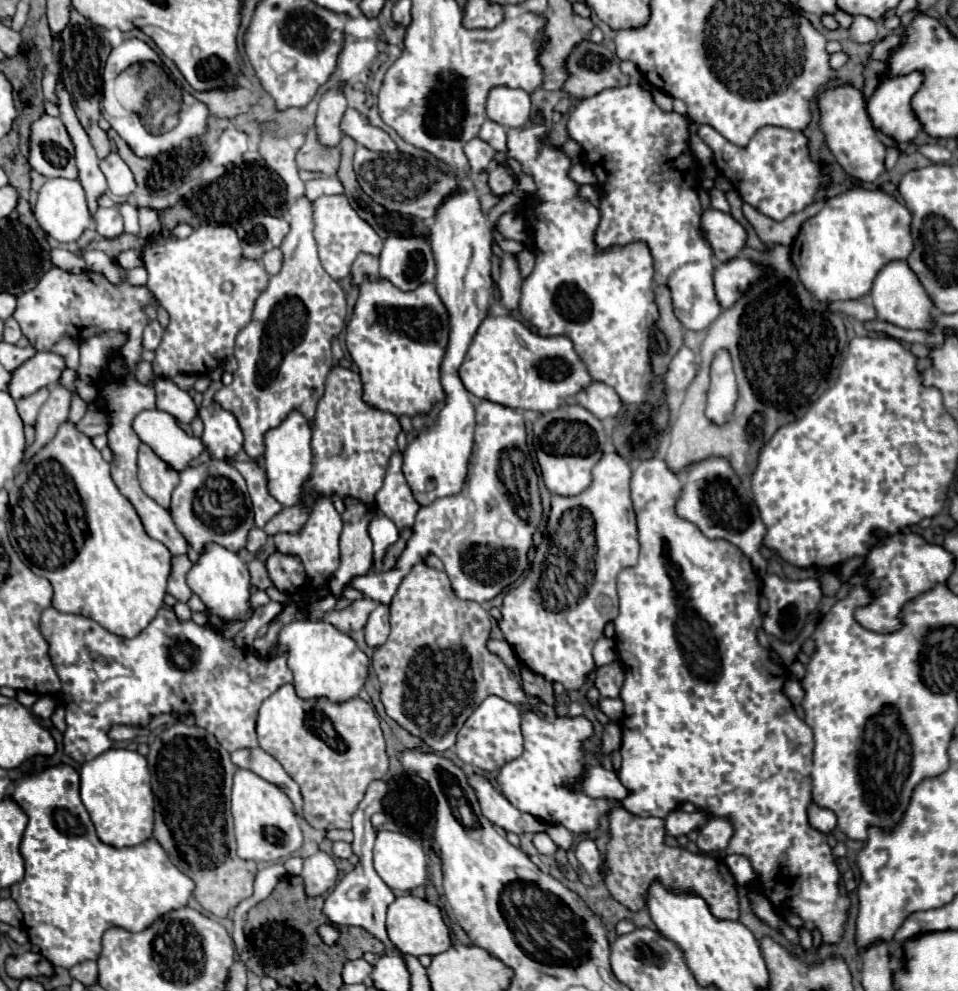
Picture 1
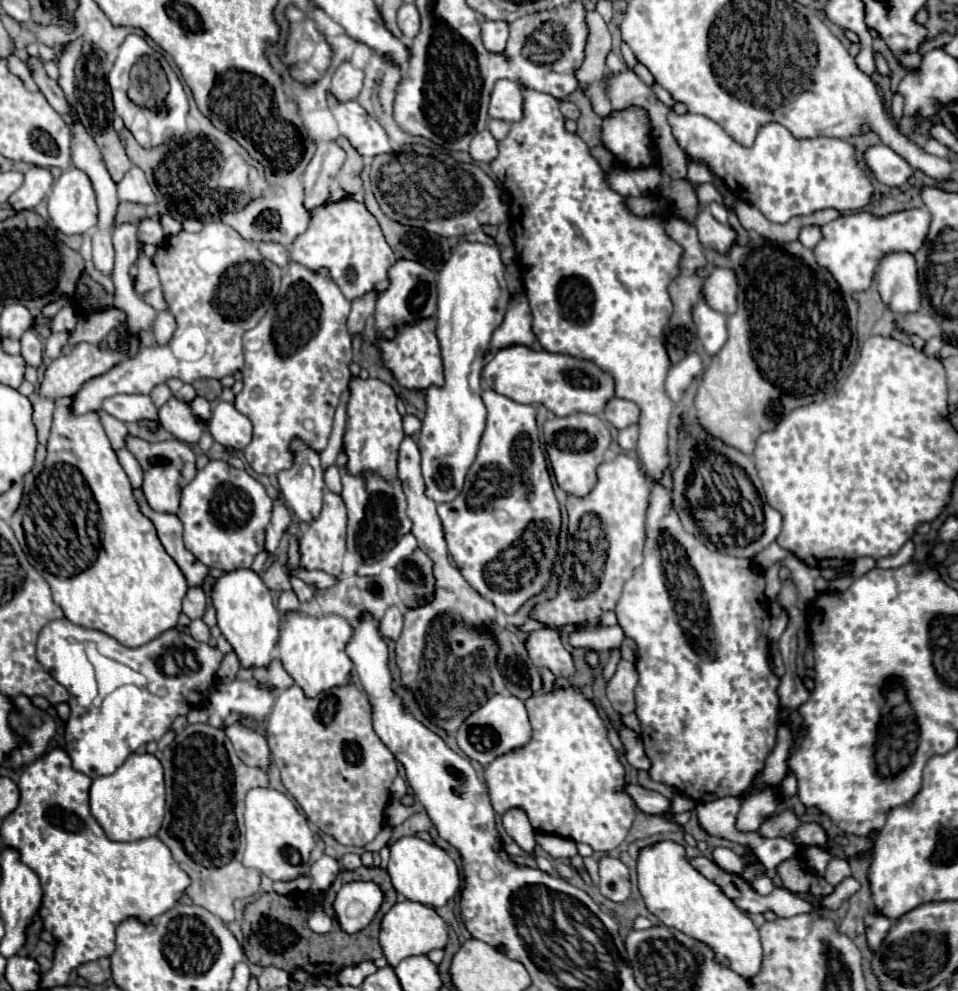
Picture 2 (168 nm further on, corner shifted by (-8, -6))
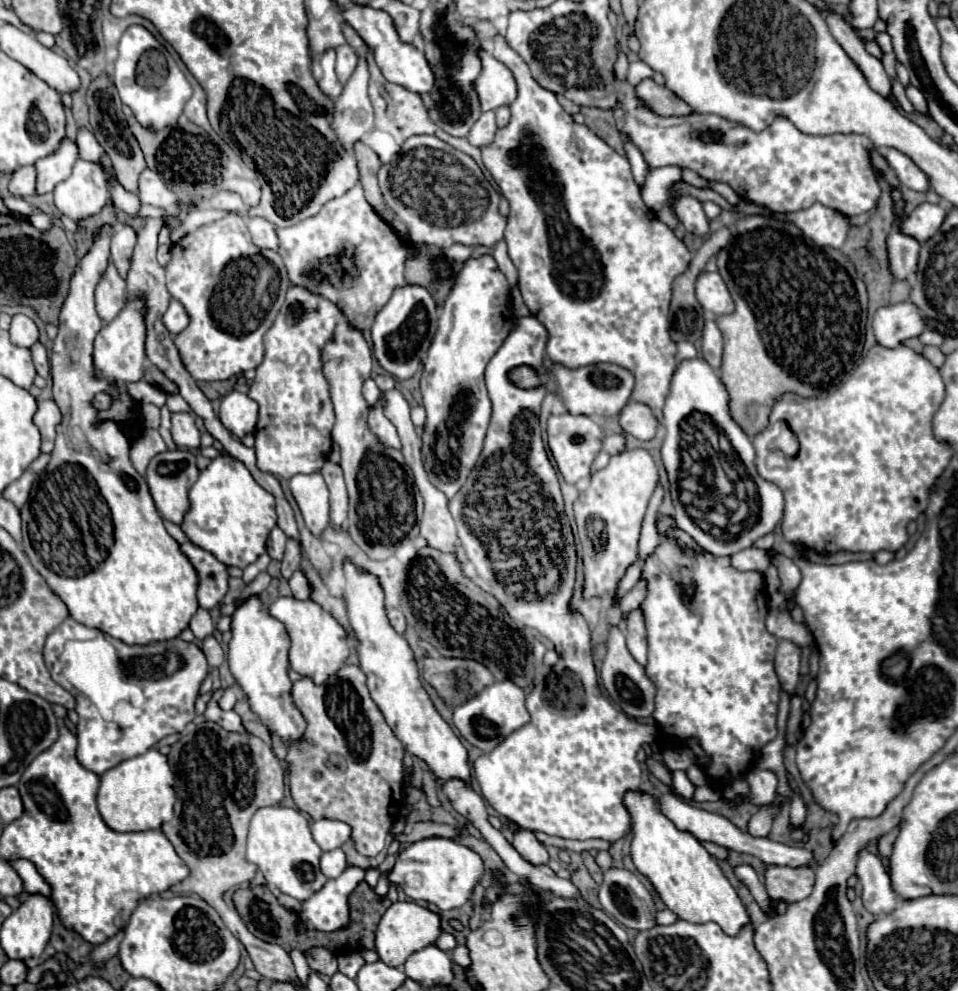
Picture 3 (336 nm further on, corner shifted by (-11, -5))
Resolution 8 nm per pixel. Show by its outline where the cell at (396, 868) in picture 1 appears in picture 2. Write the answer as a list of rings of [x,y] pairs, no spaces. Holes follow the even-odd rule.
[[[404,836],[390,844],[388,874],[396,892],[404,894],[412,902],[420,902],[434,908],[444,906],[450,898],[454,898],[460,888],[460,874],[454,860],[440,846],[424,842],[416,836]]]

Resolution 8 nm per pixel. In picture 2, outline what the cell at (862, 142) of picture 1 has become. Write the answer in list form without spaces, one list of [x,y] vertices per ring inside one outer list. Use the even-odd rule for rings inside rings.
[[[874,144],[864,152],[864,160],[874,178],[886,186],[900,186],[912,176],[910,164],[890,146]]]

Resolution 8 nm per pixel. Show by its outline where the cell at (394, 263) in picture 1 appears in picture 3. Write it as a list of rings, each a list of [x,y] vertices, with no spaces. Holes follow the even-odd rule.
[[[405,285],[393,293],[389,303],[377,313],[375,323],[371,327],[373,353],[377,363],[397,379],[411,379],[427,355],[431,339],[435,337],[439,321],[439,309],[431,297],[431,293],[417,285]]]

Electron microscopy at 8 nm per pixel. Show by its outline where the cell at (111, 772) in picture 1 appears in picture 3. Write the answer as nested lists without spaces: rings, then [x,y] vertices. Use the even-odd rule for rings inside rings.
[[[149,749],[143,755],[121,761],[101,775],[101,787],[97,795],[97,807],[103,821],[113,831],[147,831],[159,829],[173,817],[175,805],[175,777],[167,763],[167,757],[157,749]]]

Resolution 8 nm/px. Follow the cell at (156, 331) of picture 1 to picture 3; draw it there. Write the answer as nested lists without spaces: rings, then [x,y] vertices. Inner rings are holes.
[[[171,299],[169,309],[167,309],[165,315],[163,315],[163,323],[165,323],[165,327],[167,327],[173,335],[177,335],[177,333],[181,333],[181,331],[189,325],[189,315],[187,315],[185,307],[183,307],[179,301]]]

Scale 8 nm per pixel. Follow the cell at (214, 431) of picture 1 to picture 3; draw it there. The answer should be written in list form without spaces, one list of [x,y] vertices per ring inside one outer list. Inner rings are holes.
[[[231,391],[221,399],[219,419],[233,435],[237,435],[241,439],[247,433],[255,431],[257,403],[247,393]]]

